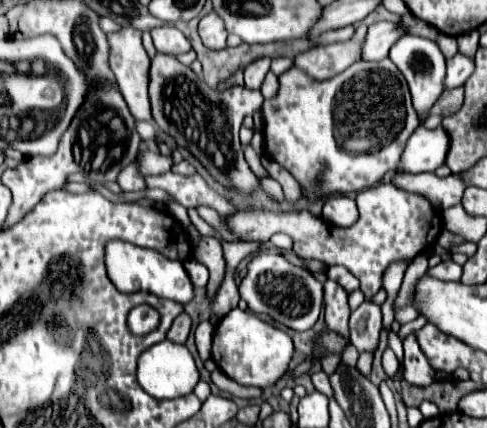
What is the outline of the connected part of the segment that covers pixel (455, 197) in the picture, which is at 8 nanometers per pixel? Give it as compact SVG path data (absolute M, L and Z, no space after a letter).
M395 172L391 182L401 190L427 198L433 204L433 208L437 208L437 210L459 204L463 190L465 190L465 184L459 178L459 174L451 174L447 178L437 178L433 172L425 172L425 174Z

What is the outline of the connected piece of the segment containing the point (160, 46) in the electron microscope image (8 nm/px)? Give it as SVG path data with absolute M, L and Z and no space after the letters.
M161 26L161 28L153 28L151 30L153 36L153 44L159 52L165 54L173 54L179 56L183 52L191 50L191 42L185 38L185 34L181 30L177 30L175 26Z

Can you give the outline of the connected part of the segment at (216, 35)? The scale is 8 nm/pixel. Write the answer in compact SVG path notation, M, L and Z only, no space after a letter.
M209 12L207 16L201 18L199 36L201 36L203 44L211 50L223 50L225 48L227 32L225 32L225 26L221 24L221 20L215 16L215 12Z

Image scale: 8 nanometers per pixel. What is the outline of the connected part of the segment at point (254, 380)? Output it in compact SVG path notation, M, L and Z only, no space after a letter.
M235 308L229 314L225 314L215 326L213 360L231 380L243 386L257 388L273 386L287 372L291 358L293 358L291 338L283 330L263 322L253 312L243 312Z

